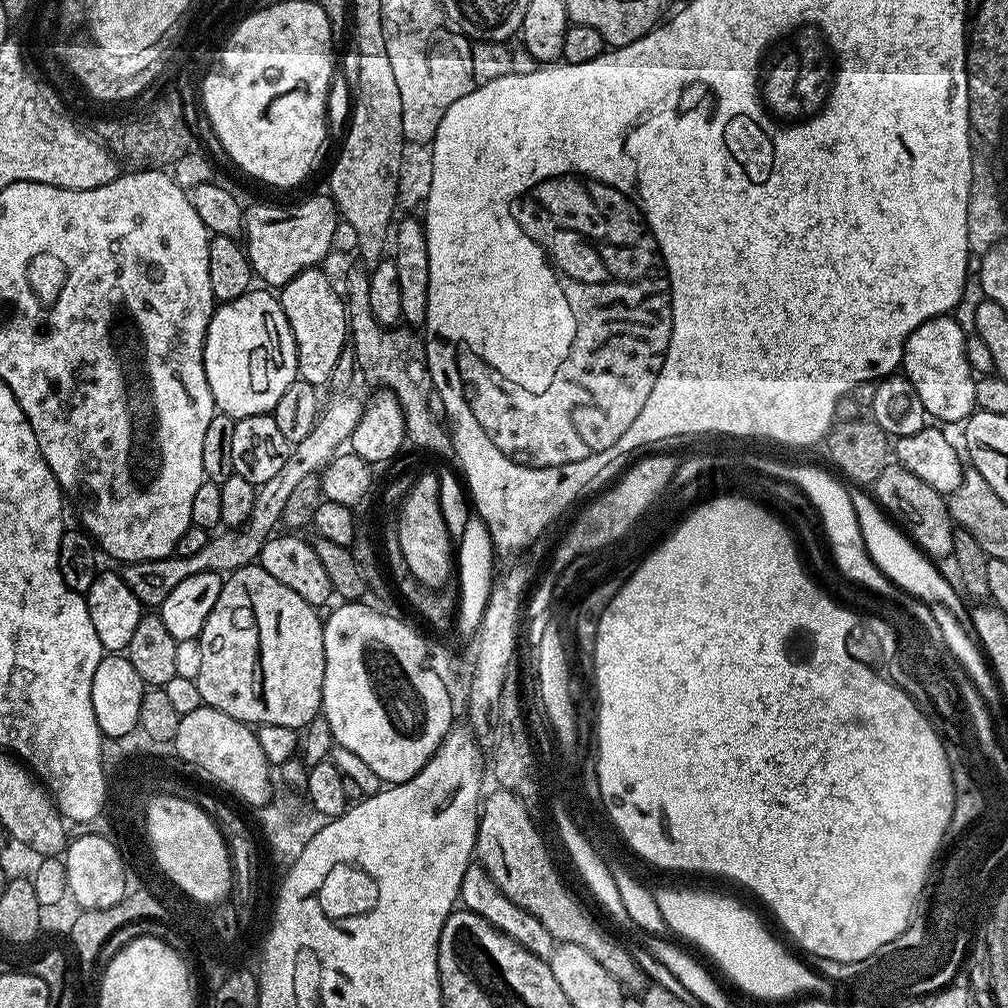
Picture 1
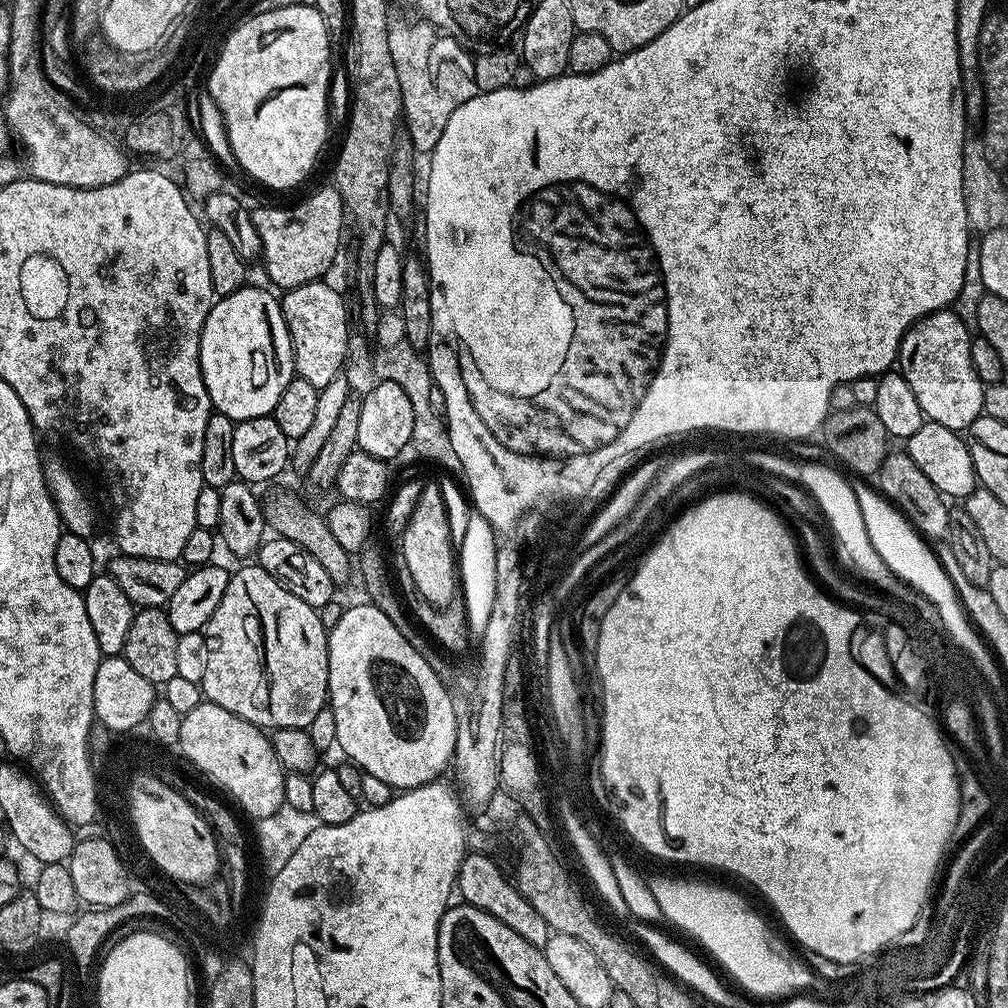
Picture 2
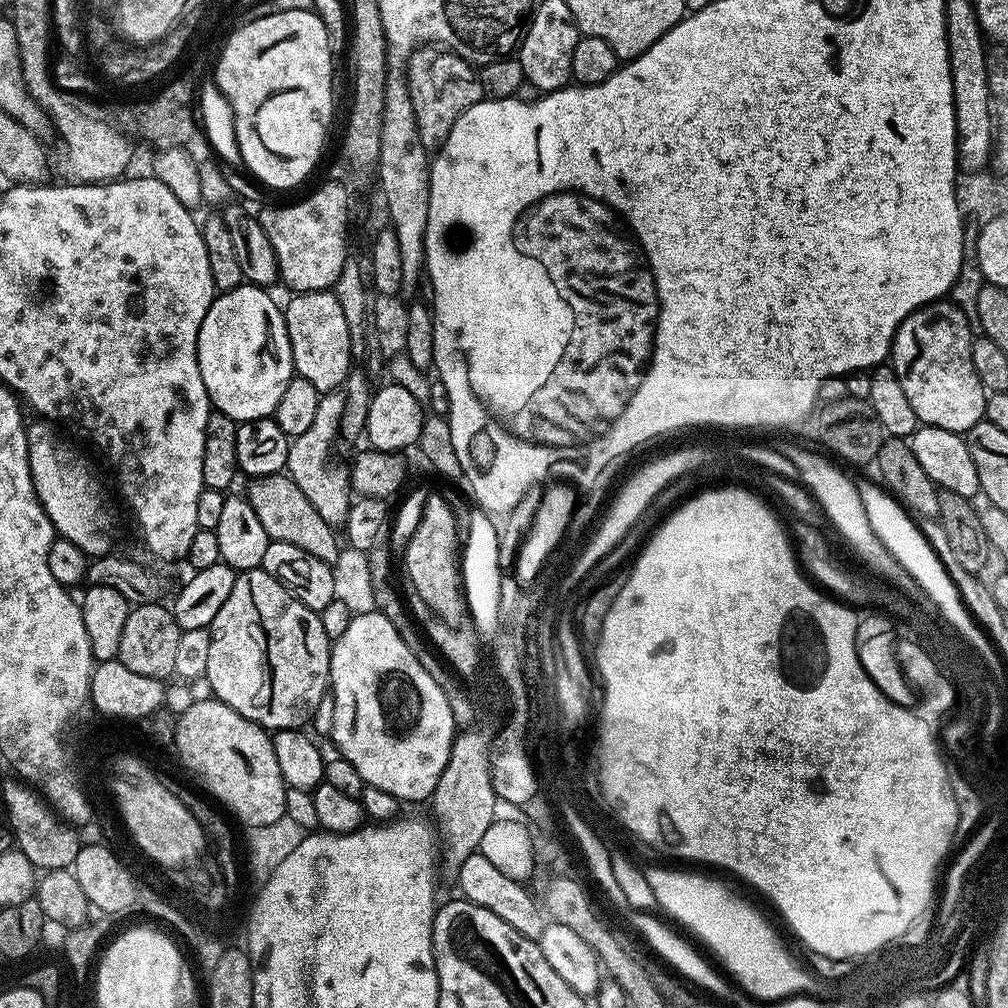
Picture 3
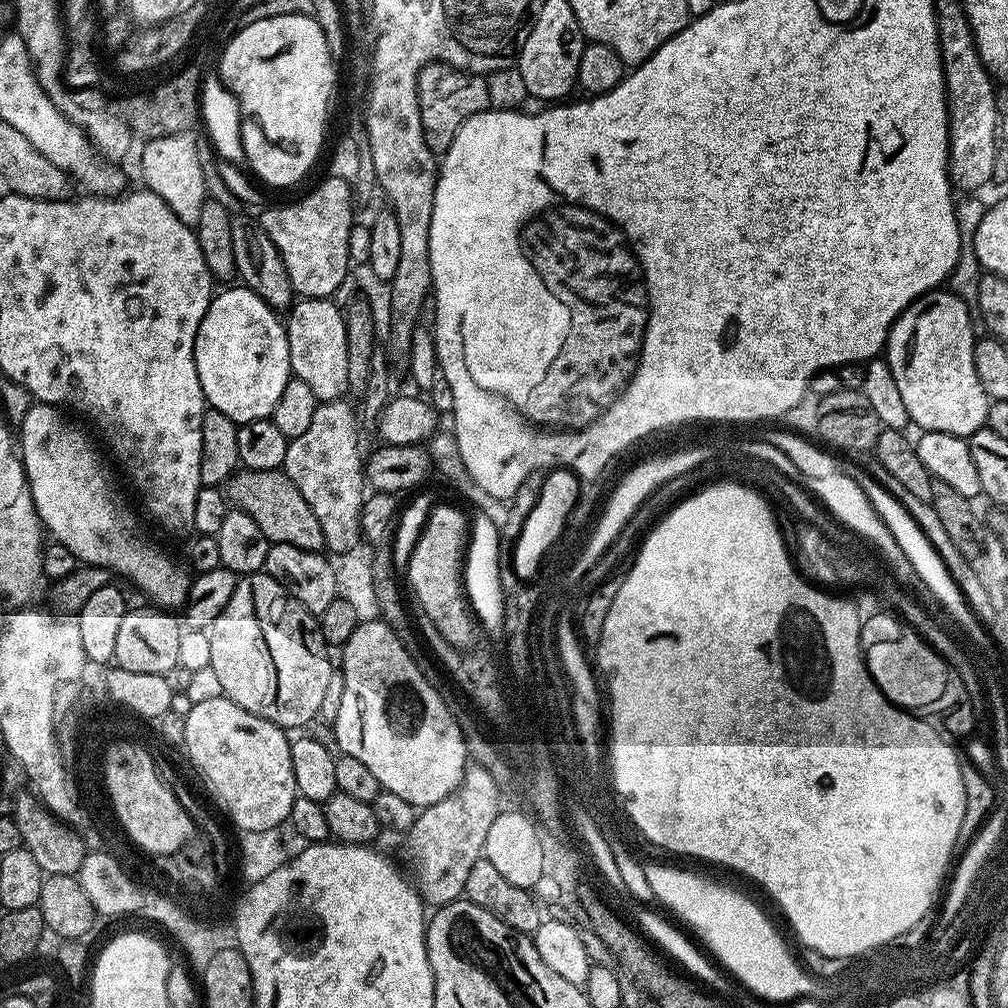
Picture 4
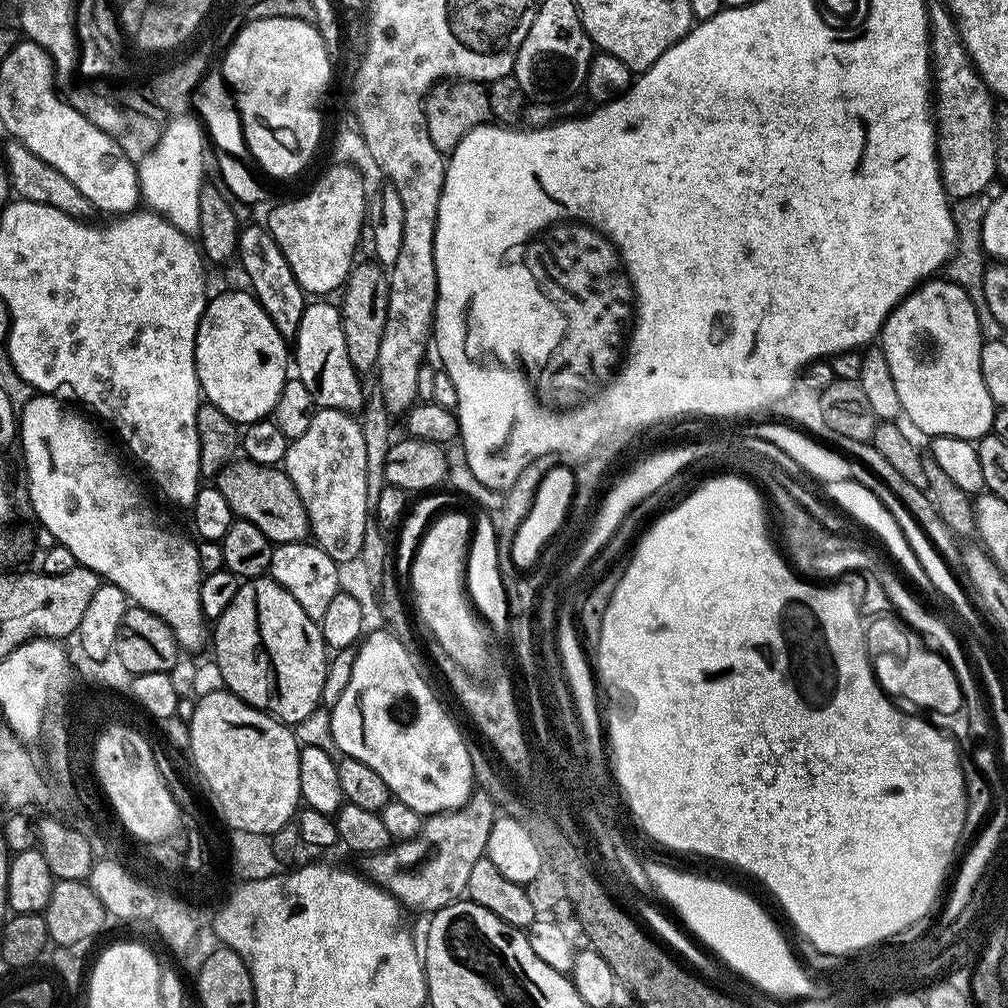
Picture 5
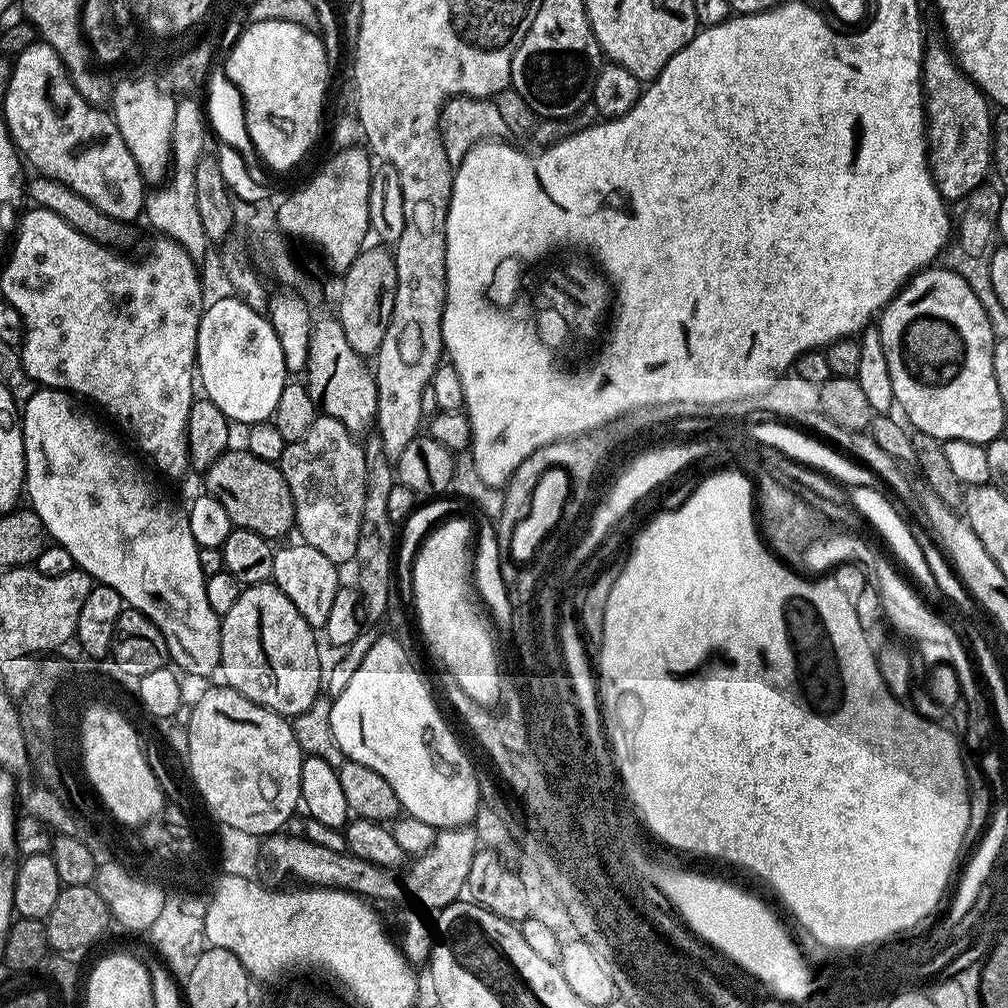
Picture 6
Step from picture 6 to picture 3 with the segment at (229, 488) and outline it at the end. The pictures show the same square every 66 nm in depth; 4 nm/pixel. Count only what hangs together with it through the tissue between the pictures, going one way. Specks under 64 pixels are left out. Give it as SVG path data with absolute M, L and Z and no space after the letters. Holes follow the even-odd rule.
M289 475L258 476L249 484L252 485L246 490L246 497L258 514L269 541L290 542L290 546L298 546L298 550L306 550L306 554L314 554L314 558L330 565L340 562L342 549L337 529L318 514Z

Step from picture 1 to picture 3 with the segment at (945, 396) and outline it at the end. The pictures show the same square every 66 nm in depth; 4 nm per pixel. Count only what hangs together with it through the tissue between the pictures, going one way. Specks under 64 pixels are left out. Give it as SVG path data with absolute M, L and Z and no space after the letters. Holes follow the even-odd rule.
M951 302L927 304L925 308L911 312L900 324L896 337L892 339L890 364L902 382L902 390L906 390L906 398L910 398L910 406L914 406L914 414L921 425L967 434L976 423L984 420L986 390L978 374L974 374L973 339L962 310Z

